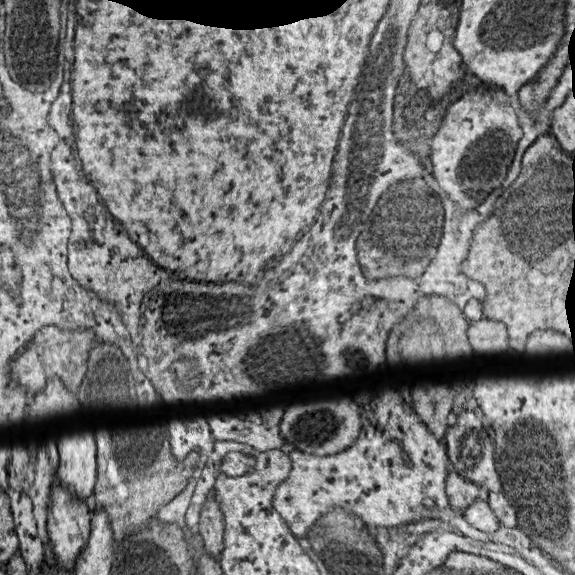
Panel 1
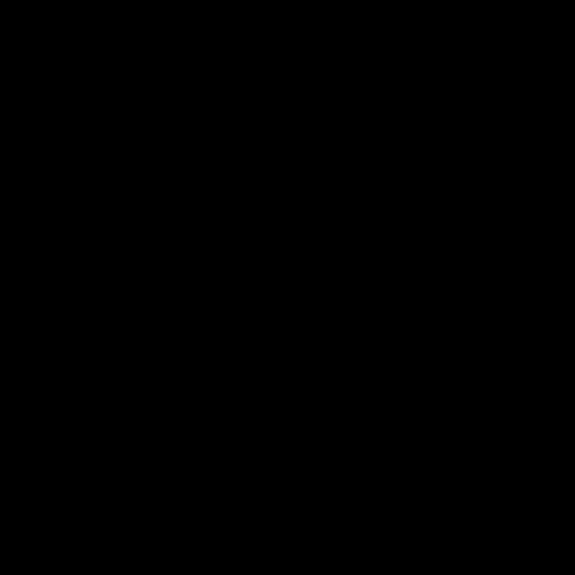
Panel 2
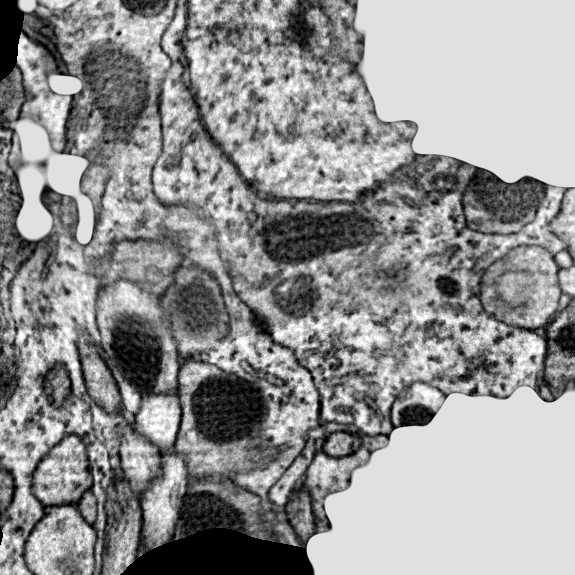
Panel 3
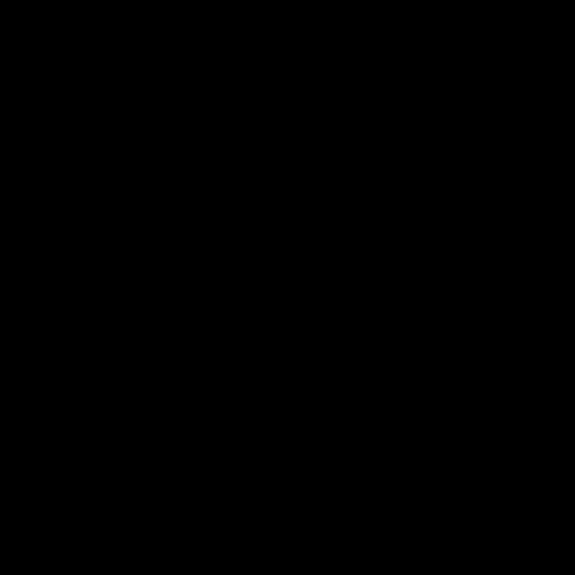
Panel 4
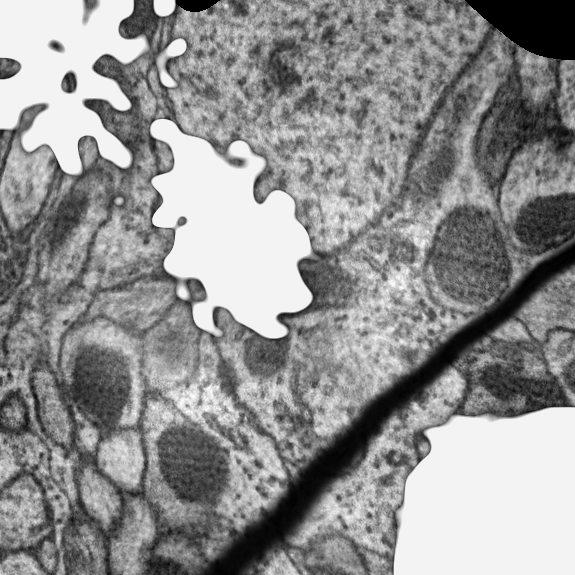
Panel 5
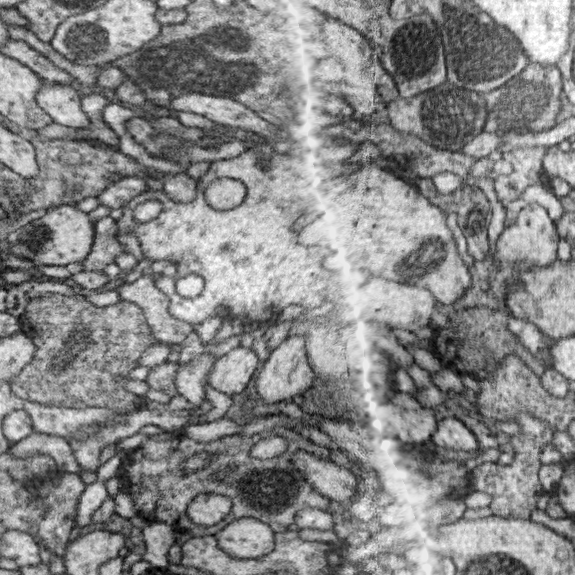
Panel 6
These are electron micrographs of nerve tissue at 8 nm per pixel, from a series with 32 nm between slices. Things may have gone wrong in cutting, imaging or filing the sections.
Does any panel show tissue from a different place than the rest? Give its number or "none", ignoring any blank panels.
6

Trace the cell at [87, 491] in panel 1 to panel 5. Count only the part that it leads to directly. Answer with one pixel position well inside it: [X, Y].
[122, 458]

